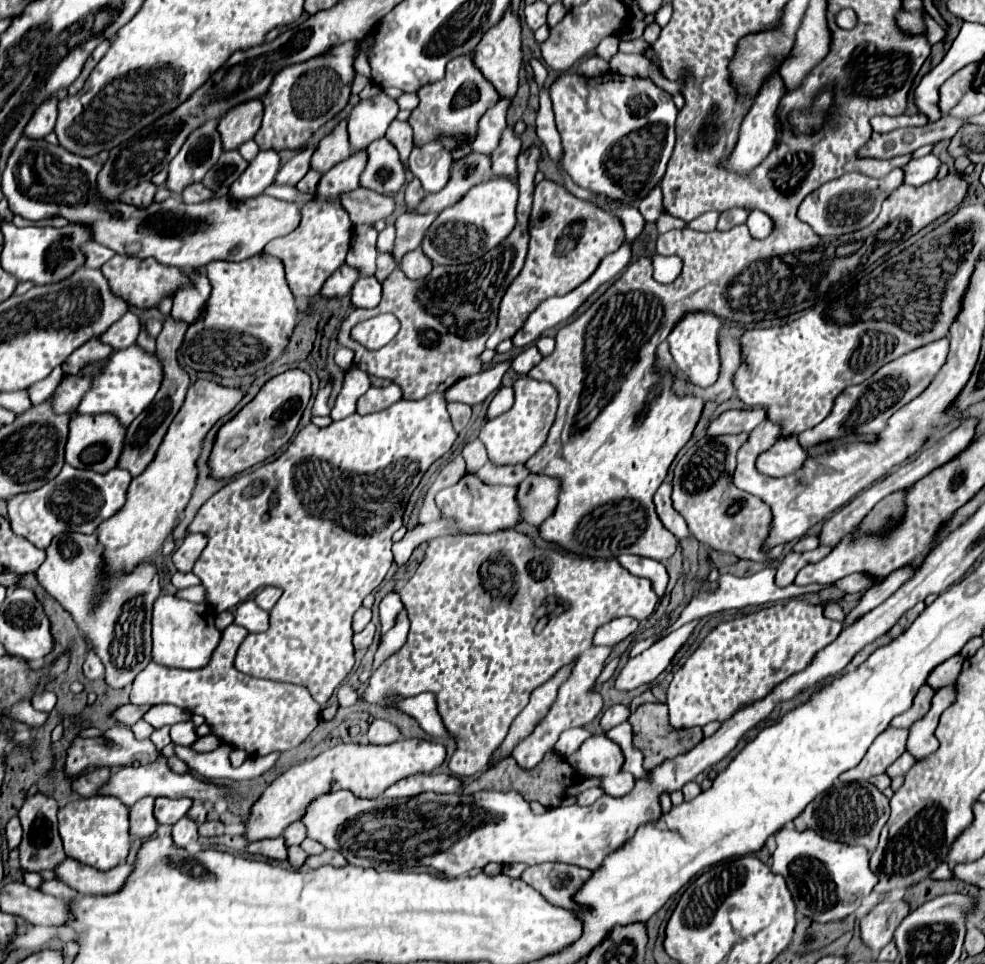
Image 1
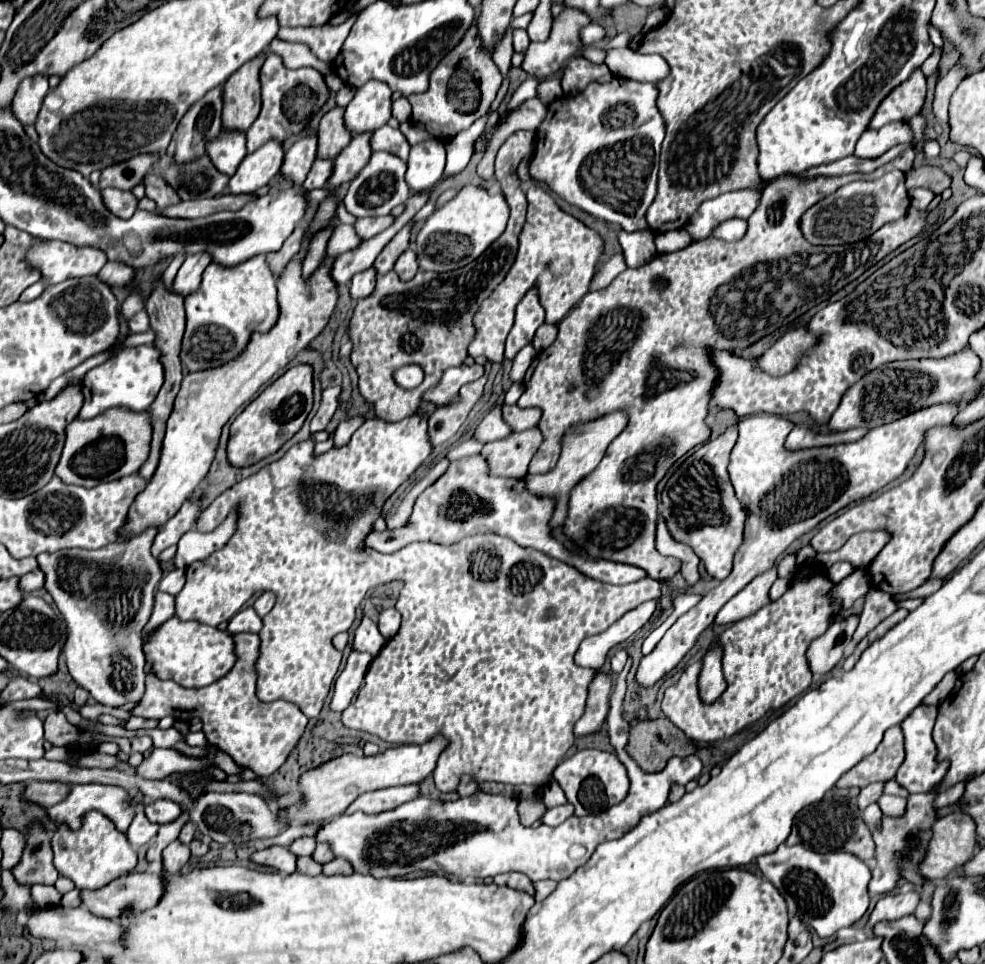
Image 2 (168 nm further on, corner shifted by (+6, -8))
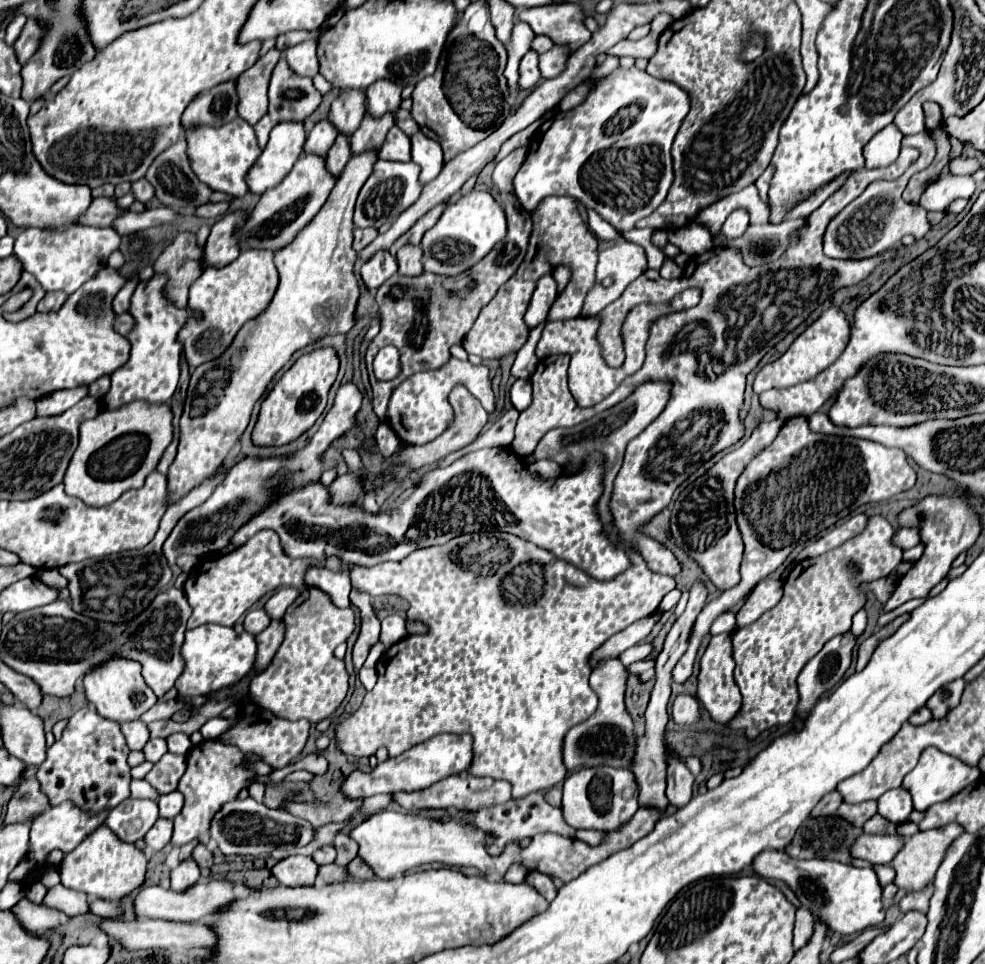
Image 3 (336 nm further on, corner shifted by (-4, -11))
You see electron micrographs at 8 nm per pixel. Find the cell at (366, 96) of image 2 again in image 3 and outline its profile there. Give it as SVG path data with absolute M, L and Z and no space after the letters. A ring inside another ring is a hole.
M376 80L366 88L368 112L372 116L382 116L386 112L396 112L400 108L400 84L392 84L392 80Z

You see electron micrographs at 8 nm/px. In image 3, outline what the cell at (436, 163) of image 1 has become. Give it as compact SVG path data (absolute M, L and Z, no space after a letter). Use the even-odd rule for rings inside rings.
M420 130L414 136L410 136L410 140L412 140L412 162L416 162L422 168L420 182L428 184L444 168L442 148L436 140L424 136L424 132L420 132Z

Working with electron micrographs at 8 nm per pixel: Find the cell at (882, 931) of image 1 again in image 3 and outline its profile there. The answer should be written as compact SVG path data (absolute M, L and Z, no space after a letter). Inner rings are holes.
M928 884L928 888L916 890L916 892L908 892L902 900L900 900L900 912L908 912L908 910L918 910L918 912L928 912L928 900L932 896L932 884Z

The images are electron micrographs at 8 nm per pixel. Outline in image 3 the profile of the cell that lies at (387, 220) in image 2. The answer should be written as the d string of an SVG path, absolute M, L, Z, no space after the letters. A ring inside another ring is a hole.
M356 228L356 230L354 230L352 248L354 248L356 252L360 252L360 250L366 248L376 236L378 236L378 230L376 230L376 228Z

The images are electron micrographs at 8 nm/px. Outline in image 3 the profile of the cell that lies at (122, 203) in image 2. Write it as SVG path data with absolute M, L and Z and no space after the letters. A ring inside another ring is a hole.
M94 198L92 204L88 206L88 212L84 212L84 216L80 216L78 224L100 226L100 228L112 226L114 218L120 216L122 212L126 212L126 210L118 208L112 198Z

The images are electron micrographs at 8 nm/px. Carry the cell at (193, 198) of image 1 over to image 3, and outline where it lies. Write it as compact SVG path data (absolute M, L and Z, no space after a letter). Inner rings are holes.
M140 178L140 180L132 182L132 194L138 202L148 202L154 198L154 188L150 186L150 182L146 178Z

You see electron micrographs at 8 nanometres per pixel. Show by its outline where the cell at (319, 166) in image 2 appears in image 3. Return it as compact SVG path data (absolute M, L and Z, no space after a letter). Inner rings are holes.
M338 134L336 142L332 144L332 148L330 148L328 154L326 154L328 170L330 170L334 176L338 176L338 174L342 172L342 168L346 166L346 162L350 160L350 156L352 156L352 152L350 152L350 140L348 140L348 136Z

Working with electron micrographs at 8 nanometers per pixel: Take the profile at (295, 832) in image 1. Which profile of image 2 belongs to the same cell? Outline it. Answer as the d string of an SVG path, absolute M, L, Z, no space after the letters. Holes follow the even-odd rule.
M298 837L298 841L294 841L288 849L294 855L312 855L314 847L316 847L316 841L312 837Z

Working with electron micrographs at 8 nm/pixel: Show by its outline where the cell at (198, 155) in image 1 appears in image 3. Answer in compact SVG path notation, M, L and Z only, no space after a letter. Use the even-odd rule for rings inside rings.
M228 80L226 84L218 84L208 92L200 92L192 104L184 110L182 124L208 124L208 126L222 126L238 116L238 94L236 82Z

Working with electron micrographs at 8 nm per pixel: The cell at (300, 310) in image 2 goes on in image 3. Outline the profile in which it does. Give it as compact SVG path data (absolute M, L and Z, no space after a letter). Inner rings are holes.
M360 152L360 156L348 160L326 204L312 218L312 224L302 228L292 244L274 252L280 282L272 304L268 304L256 320L248 320L248 324L240 328L236 340L232 340L230 348L220 358L200 364L192 372L184 414L180 418L178 454L168 472L170 502L186 496L196 484L214 476L230 448L246 430L254 404L296 350L326 334L346 334L356 324L360 288L354 276L356 252L352 250L352 212L356 196L372 174L376 160L378 152Z

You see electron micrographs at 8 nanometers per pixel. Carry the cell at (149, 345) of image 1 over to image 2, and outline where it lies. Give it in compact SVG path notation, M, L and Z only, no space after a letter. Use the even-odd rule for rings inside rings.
M130 295L124 305L122 305L122 315L124 315L124 321L128 323L130 317L134 317L138 311L144 309L144 303L142 303L142 297L140 295Z

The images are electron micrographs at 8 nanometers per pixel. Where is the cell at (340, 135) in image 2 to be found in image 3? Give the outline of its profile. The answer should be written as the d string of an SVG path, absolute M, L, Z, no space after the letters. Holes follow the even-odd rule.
M342 88L338 98L332 102L328 118L338 128L340 134L352 136L352 132L360 126L366 110L368 110L368 104L364 100L364 90Z

